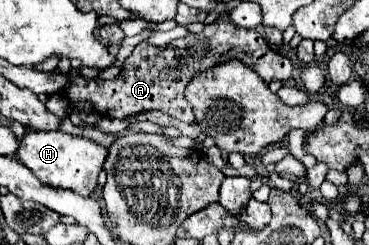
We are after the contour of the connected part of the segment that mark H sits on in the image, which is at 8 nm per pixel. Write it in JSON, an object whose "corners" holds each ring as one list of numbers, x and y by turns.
{"corners":[[29,127,25,129,25,135,17,149,17,159,27,165,35,173,35,177,39,177,39,181,55,189,71,189,81,197,91,197,95,193,97,175,105,163,105,157,107,149,89,139,65,133,39,133]]}

